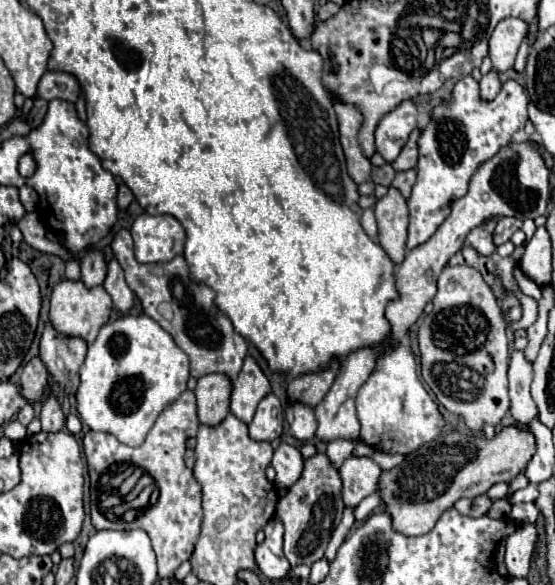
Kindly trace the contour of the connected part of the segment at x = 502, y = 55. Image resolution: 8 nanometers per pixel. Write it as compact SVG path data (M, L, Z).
M504 18L490 36L490 58L492 66L500 72L514 66L518 46L526 36L528 24L520 18Z

